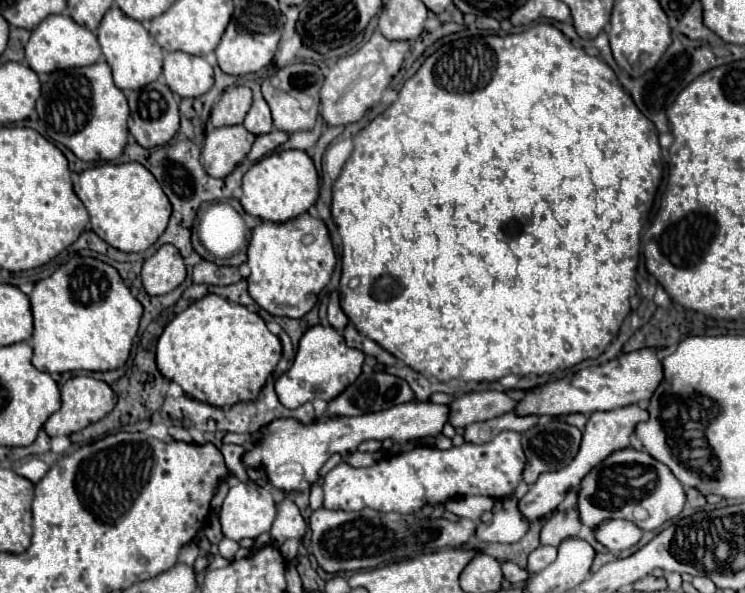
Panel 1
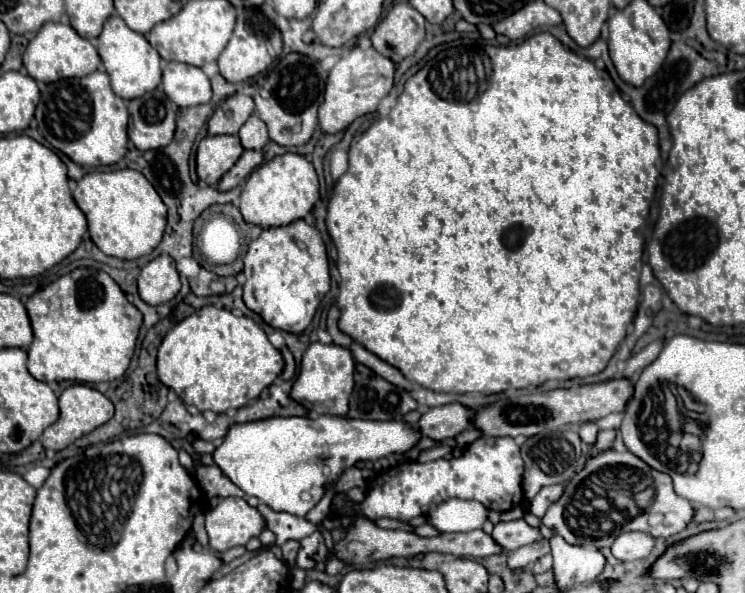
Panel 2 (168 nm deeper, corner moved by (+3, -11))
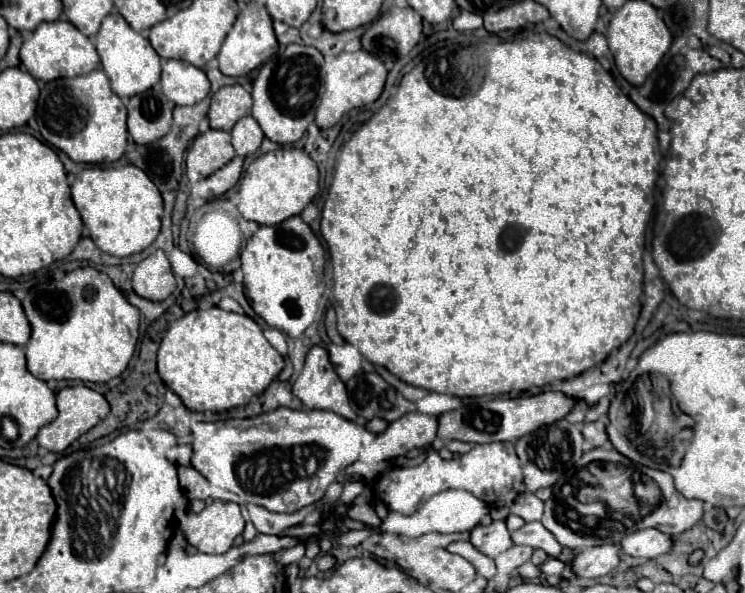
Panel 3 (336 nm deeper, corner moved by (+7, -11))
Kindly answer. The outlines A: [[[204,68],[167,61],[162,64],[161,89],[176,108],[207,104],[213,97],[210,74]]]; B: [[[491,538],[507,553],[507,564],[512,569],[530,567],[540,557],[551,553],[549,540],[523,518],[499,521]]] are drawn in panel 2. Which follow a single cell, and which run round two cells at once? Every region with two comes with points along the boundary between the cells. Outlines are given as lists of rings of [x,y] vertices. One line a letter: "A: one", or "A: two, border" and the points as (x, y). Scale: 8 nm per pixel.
A: one
B: two, border (542, 536), (534, 542), (521, 545), (506, 552)

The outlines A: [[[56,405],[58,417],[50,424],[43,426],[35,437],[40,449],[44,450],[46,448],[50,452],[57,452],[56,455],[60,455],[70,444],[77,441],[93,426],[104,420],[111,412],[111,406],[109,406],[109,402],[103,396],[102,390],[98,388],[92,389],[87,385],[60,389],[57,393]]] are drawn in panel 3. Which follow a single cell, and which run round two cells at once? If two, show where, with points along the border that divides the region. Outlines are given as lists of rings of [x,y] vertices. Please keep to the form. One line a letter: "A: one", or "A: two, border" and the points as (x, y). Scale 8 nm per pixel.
A: one

